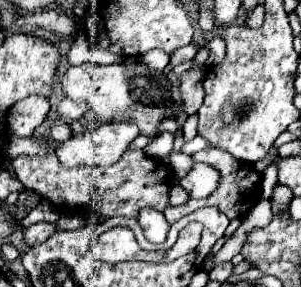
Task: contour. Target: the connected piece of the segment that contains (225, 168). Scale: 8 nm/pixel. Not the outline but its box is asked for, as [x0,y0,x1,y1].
[163,149,261,223]

